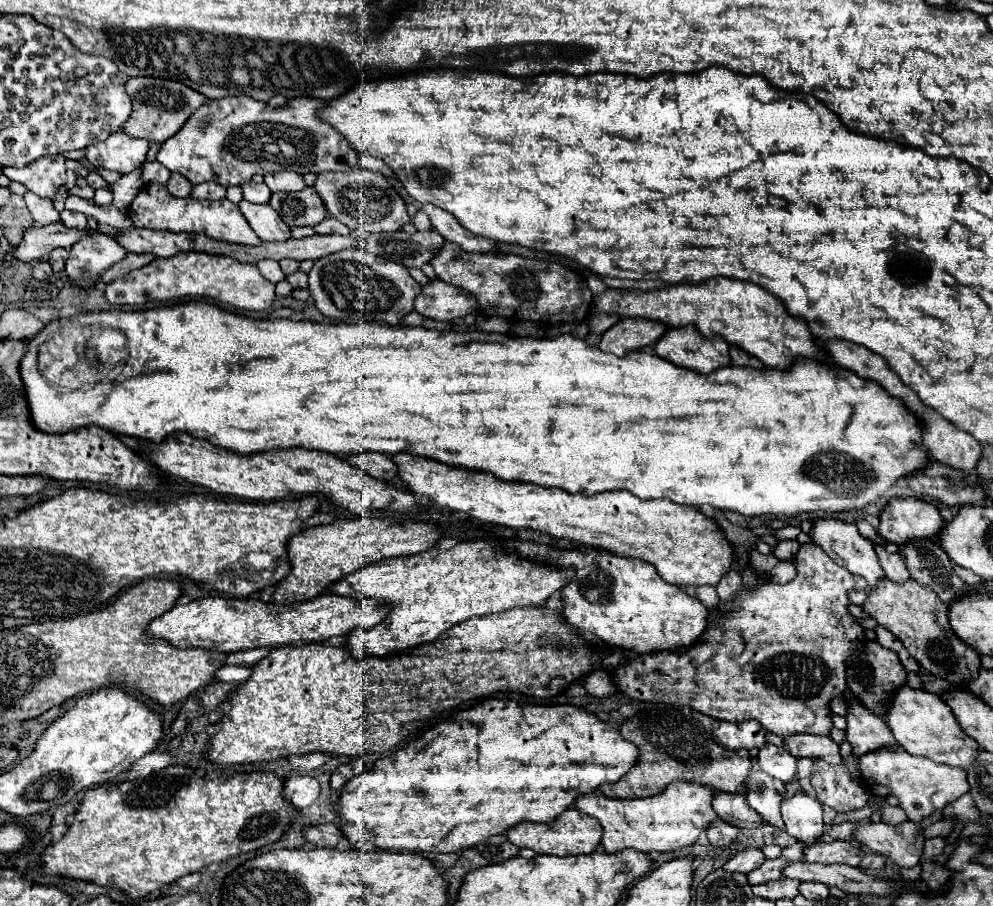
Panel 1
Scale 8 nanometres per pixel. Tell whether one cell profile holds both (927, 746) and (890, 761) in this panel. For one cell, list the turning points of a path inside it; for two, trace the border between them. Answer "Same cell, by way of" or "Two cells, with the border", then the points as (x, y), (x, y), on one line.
Two cells, with the border (898, 747), (901, 747), (913, 756), (932, 760), (937, 764), (959, 767), (966, 771)

